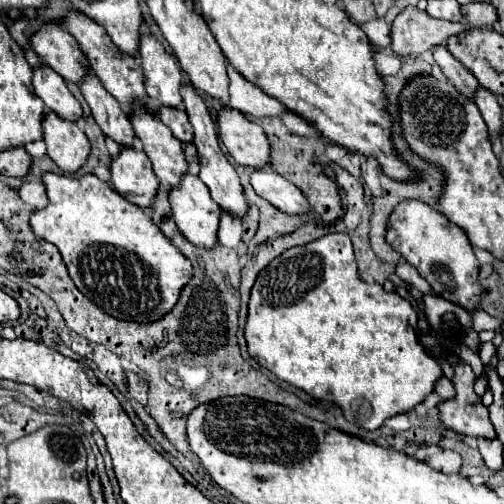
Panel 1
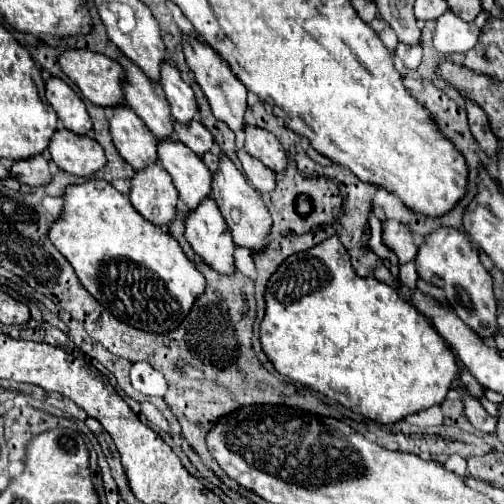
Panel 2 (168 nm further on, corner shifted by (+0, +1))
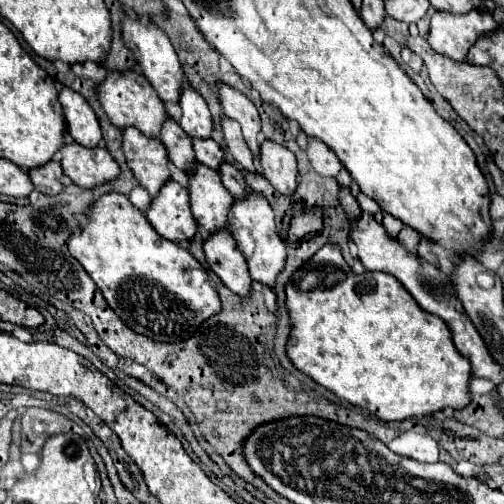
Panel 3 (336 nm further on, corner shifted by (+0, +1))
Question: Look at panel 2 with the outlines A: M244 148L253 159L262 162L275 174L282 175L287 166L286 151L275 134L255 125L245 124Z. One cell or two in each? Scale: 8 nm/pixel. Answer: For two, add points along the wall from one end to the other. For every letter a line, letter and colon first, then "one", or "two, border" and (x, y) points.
A: one

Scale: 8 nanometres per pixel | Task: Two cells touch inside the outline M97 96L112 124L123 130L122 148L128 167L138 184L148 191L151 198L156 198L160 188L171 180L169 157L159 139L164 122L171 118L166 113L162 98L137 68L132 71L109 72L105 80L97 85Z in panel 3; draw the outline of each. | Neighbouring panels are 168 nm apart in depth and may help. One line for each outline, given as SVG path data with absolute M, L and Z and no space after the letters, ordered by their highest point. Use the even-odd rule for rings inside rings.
M137 68L132 71L109 72L105 80L97 85L97 96L112 124L120 130L134 127L146 137L156 139L160 136L164 122L171 118L158 92Z
M136 128L123 130L122 148L126 162L138 184L148 191L151 198L171 180L169 157L159 138L151 139Z

